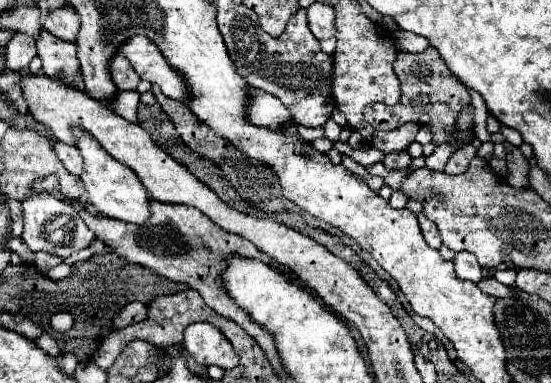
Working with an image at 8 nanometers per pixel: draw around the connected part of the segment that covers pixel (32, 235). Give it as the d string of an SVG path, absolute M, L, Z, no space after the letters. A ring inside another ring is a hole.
M32 193L30 199L22 201L22 207L24 207L24 233L22 233L22 241L34 253L44 251L44 253L50 253L50 255L66 259L72 253L76 253L80 249L86 249L86 247L92 245L92 241L96 241L96 235L88 229L88 225L82 221L78 211L74 211L72 205L60 201L54 195Z

